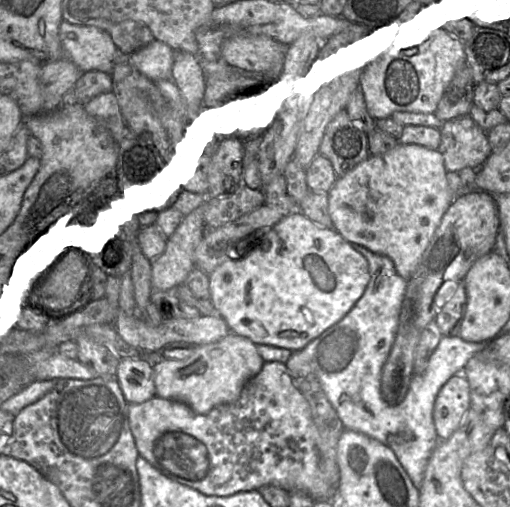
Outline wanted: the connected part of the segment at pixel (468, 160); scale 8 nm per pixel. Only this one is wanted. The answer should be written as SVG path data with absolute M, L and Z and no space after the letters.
M470 115L460 116L443 121L440 128L441 143L438 150L444 158L447 172L459 173L463 168L480 168L491 154L491 146L485 132Z

